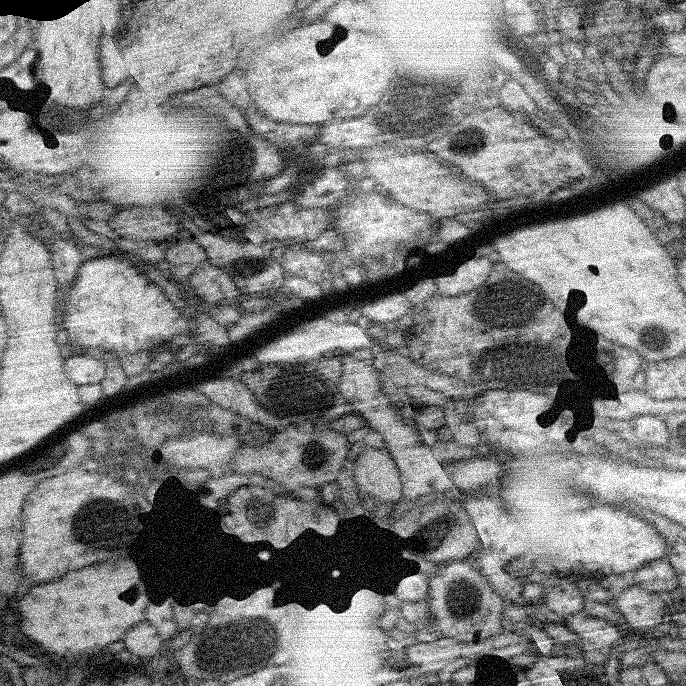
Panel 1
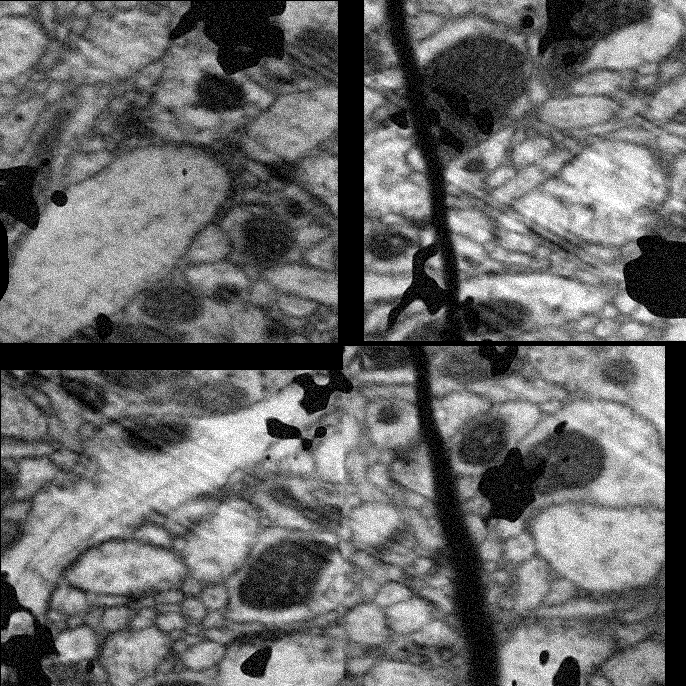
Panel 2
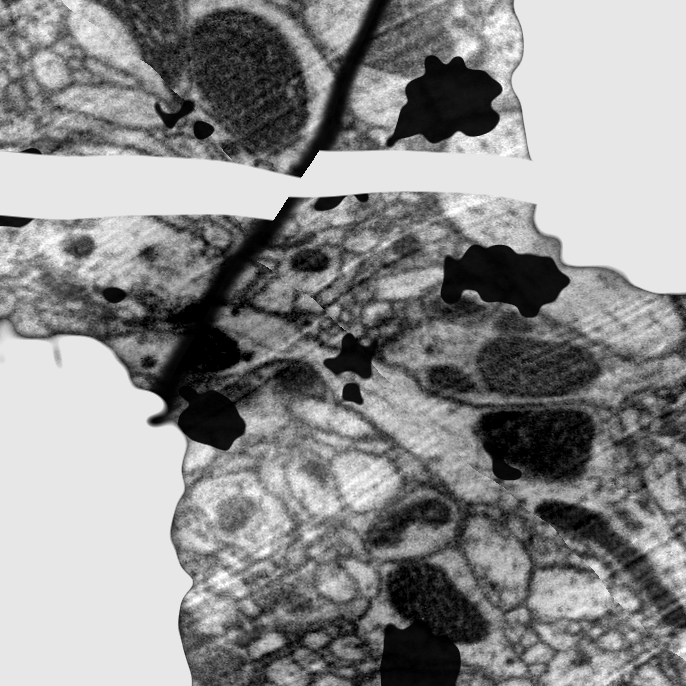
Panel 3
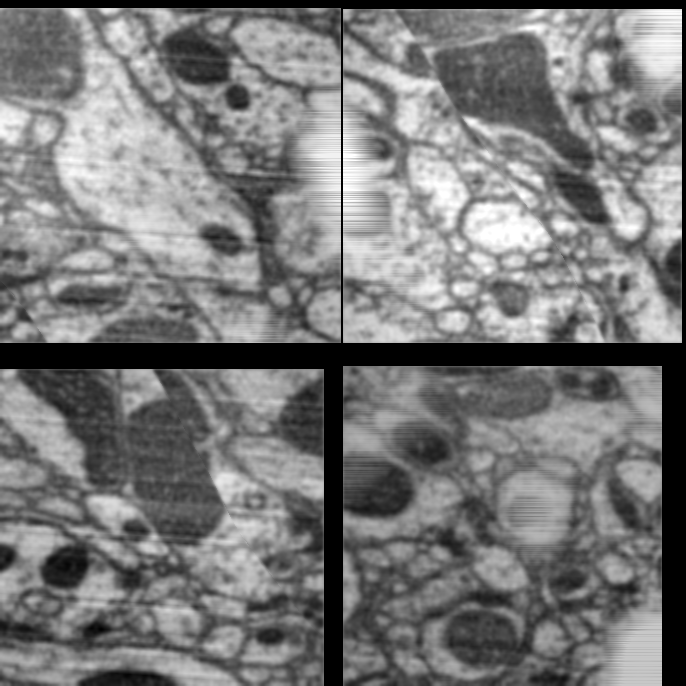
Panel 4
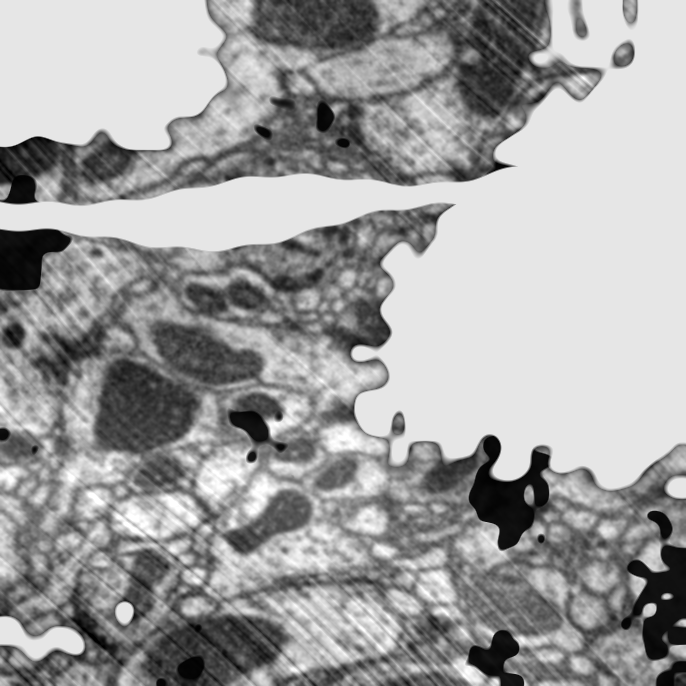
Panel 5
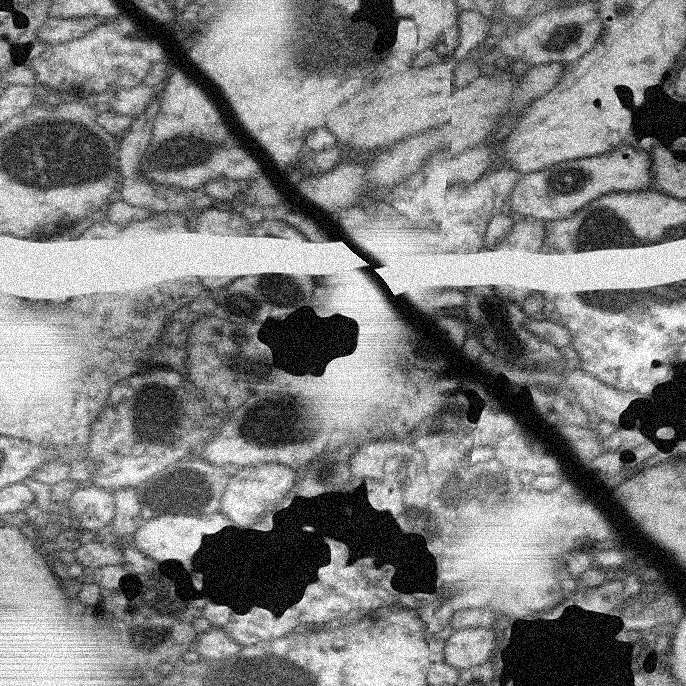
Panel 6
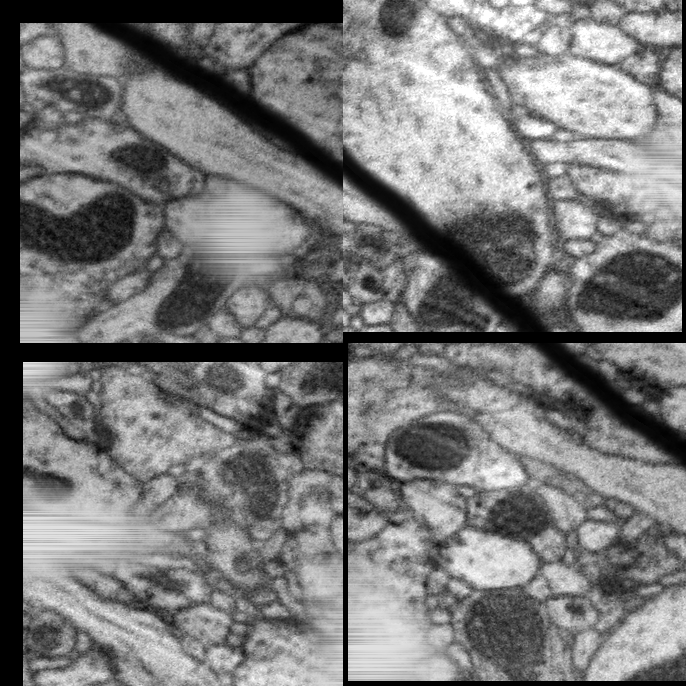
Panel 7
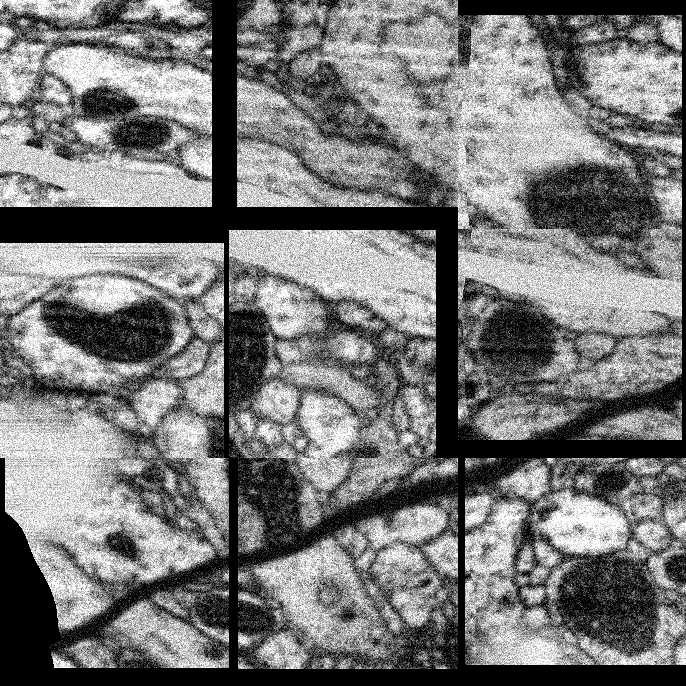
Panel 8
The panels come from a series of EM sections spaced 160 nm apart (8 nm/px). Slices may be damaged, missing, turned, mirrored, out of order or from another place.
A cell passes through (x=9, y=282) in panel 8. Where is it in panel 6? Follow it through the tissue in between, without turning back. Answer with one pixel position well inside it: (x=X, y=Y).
(x=670, y=172)

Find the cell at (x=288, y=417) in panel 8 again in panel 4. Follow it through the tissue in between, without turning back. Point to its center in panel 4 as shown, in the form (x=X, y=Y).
(x=223, y=644)

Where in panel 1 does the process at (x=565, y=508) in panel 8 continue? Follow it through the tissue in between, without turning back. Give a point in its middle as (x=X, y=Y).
(x=599, y=539)

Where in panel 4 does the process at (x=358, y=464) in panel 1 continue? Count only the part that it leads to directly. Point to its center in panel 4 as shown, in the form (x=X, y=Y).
(x=647, y=479)

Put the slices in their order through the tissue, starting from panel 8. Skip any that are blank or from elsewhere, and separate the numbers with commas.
8, 7, 6, 5, 4, 3, 2, 1

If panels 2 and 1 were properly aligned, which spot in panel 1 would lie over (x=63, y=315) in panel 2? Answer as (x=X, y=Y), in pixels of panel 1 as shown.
(x=611, y=303)

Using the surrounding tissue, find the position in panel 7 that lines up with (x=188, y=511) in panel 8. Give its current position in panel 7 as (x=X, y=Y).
(x=103, y=437)

